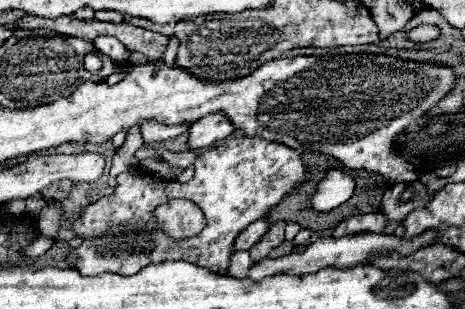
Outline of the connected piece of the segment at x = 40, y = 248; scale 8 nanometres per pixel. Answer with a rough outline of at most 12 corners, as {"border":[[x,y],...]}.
{"border":[[39,236],[25,256],[37,258],[45,254],[55,240],[47,236]]}

